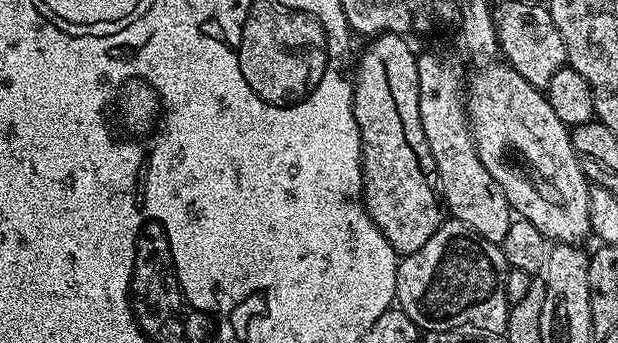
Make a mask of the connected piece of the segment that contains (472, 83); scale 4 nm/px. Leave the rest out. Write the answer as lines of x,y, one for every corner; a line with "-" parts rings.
484,63
476,74
466,81
466,108
468,122
472,128
472,138
482,159
482,167
490,171
494,183
502,187
502,195
506,195
513,214
523,220
534,223
538,231
556,243
580,243
590,233
590,203
588,202
589,180
576,158
572,146
572,134
569,126
554,115
547,96
535,89
518,71
514,71
507,63

